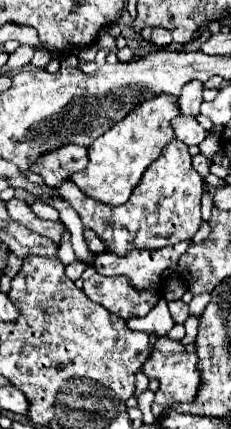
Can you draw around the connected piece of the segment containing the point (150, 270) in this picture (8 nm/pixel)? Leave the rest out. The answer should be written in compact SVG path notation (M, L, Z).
M203 221L201 227L199 227L199 231L197 231L191 239L187 239L187 241L181 241L181 243L177 243L177 245L169 245L169 247L163 247L163 249L153 249L153 251L149 251L149 249L141 249L141 251L135 249L135 253L127 253L127 257L117 257L115 253L105 251L105 253L101 253L101 255L95 259L93 267L95 267L101 275L127 275L127 277L131 277L131 281L135 281L135 287L137 287L137 289L147 289L147 285L163 285L163 283L177 271L175 265L177 265L179 257L181 257L191 245L197 245L197 243L205 241L205 239L209 237L209 233L211 233L211 225L209 225L209 221Z

